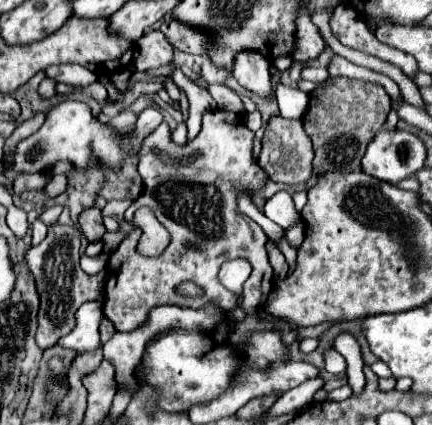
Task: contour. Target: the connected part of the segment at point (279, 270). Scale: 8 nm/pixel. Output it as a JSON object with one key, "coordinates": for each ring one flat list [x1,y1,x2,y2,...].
{"coordinates":[[268,242,266,248,268,248,270,264,272,264,272,268,274,268,274,276,284,278,284,276,288,274,288,264,286,264,286,260,284,260,284,254,282,254,282,252,272,244,272,242]]}

